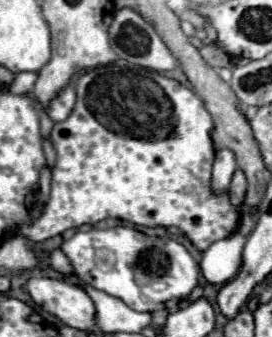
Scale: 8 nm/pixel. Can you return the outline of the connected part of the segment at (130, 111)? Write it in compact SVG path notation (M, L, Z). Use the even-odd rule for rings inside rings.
M109 65L81 75L75 111L67 121L55 123L51 129L57 163L53 169L49 201L43 215L33 223L21 225L19 233L39 243L61 235L67 229L87 223L95 225L107 217L115 217L141 227L179 227L199 251L205 251L213 241L231 235L239 221L239 213L229 203L227 193L221 197L211 193L211 129L213 121L203 101L191 89L155 71ZM105 101L111 103L109 109L103 107Z

